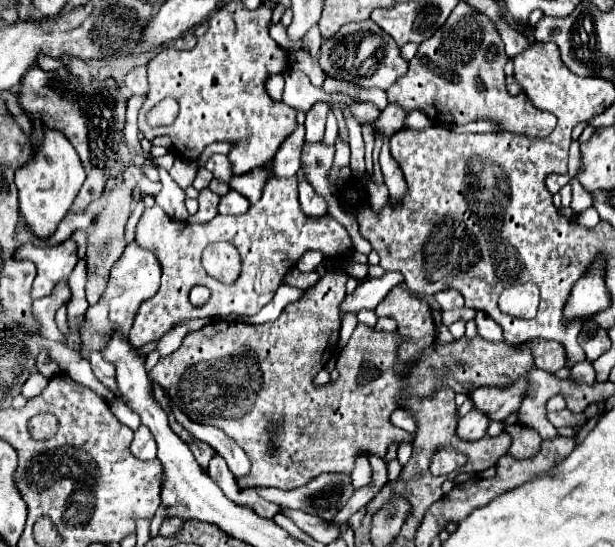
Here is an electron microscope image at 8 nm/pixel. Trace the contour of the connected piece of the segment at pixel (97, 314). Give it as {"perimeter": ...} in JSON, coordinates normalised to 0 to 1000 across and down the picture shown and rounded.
{"perimeter":[[[220,444],[203,452],[200,466],[180,492],[177,521],[174,521],[164,550],[138,569],[135,590],[125,598],[128,623],[132,623],[132,645],[138,653],[148,642],[171,638],[171,631],[177,627],[177,616],[187,605],[203,609],[203,616],[210,612],[210,601],[213,601],[213,590],[216,590],[216,580],[220,580],[226,558],[255,536],[259,506],[262,506],[262,488],[259,488],[259,477],[249,470],[249,463],[242,463],[239,455],[229,455]]]}

